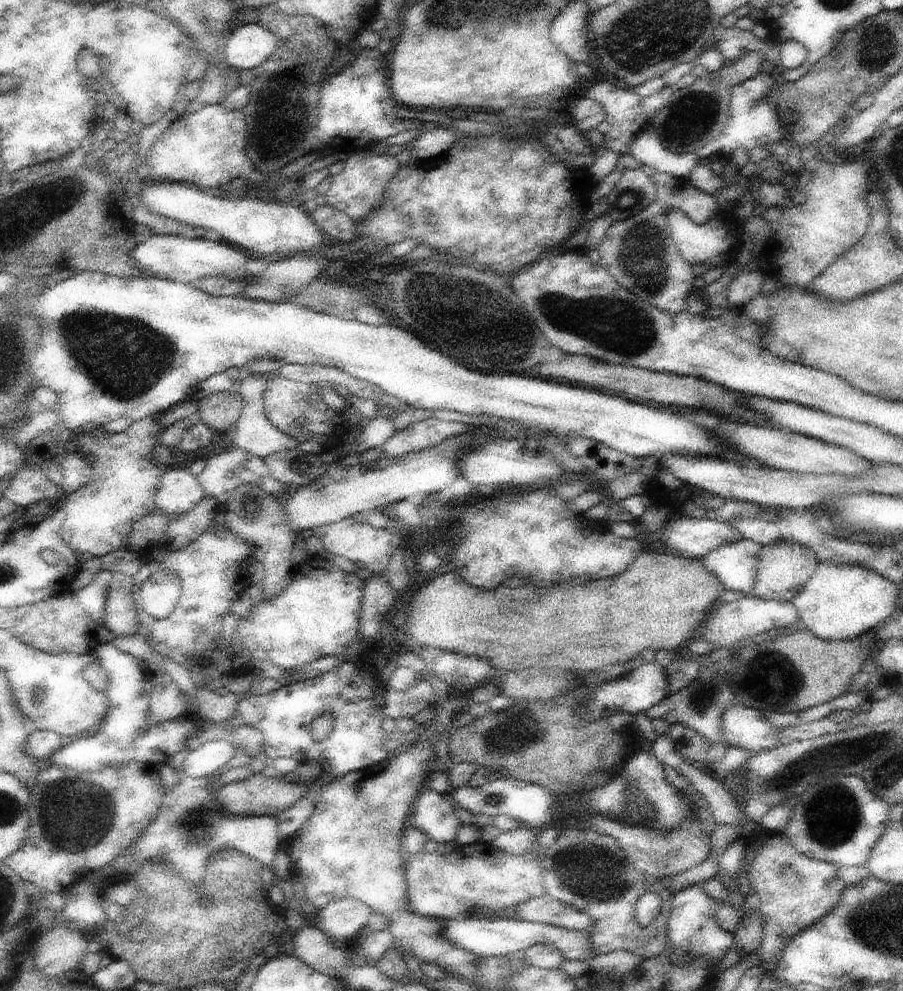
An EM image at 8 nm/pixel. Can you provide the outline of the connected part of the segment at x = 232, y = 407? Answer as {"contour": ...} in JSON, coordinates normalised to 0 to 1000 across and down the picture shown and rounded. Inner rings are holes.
{"contour":[[[262,392],[250,396],[235,397],[220,409],[223,424],[237,435],[250,436],[265,425],[270,412],[270,403]]]}

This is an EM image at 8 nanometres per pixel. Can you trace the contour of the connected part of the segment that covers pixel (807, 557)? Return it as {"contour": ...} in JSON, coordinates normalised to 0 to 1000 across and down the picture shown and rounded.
{"contour":[[[877,544],[846,550],[842,558],[842,567],[837,589],[833,599],[846,605],[878,607],[889,591],[899,583],[906,571],[905,561],[899,554],[891,554]]]}

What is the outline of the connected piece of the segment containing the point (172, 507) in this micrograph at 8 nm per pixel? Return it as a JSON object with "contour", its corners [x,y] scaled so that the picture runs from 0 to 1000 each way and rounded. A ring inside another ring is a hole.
{"contour":[[[185,472],[172,501],[173,515],[187,522],[207,520],[225,503],[224,487],[206,473]]]}

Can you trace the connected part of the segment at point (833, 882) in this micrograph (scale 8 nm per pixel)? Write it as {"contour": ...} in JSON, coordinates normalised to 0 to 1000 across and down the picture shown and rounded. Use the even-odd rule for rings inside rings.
{"contour":[[[844,835],[843,852],[831,875],[833,894],[842,905],[844,950],[842,975],[854,984],[875,950],[893,935],[917,922],[938,892],[928,884],[928,874],[886,862],[865,842]]]}

